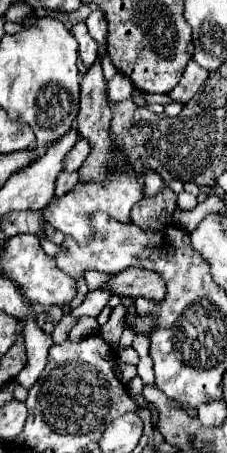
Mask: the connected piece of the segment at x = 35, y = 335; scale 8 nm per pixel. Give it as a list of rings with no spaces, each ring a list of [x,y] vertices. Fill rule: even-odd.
[[[28,319],[28,321],[26,321],[24,341],[26,341],[24,345],[26,345],[26,355],[28,355],[28,359],[26,359],[24,369],[18,373],[16,381],[18,381],[18,385],[22,385],[24,389],[30,389],[30,387],[38,381],[40,373],[44,371],[46,359],[48,359],[48,349],[50,349],[54,343],[52,343],[50,335],[46,335],[46,333],[38,327],[38,323],[36,323],[34,319]]]

